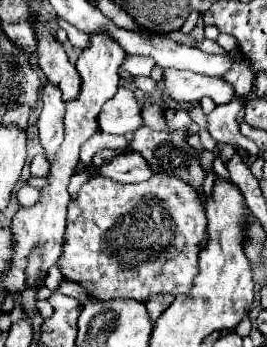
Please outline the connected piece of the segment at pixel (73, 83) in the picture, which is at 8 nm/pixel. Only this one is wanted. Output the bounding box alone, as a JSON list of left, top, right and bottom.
[36,23,82,103]

